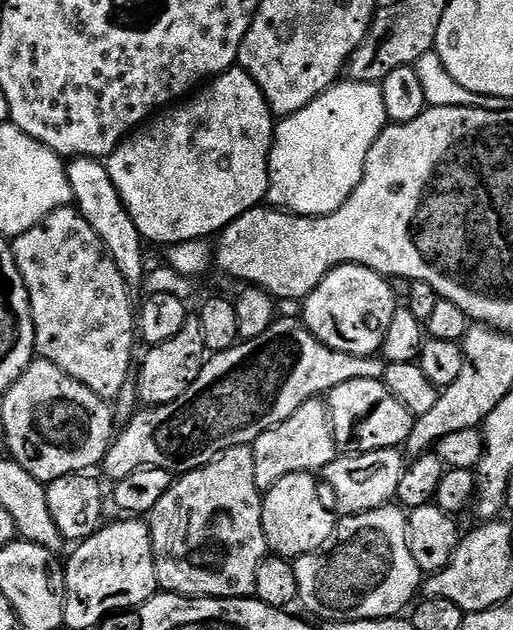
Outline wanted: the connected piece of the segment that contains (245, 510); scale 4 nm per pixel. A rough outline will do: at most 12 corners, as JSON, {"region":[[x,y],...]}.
{"region":[[254,451],[181,474],[148,514],[159,590],[254,597]]}

